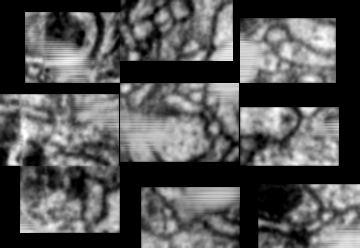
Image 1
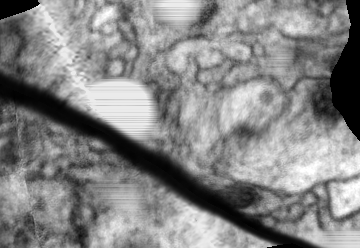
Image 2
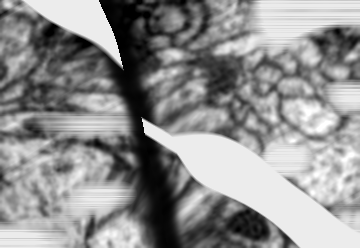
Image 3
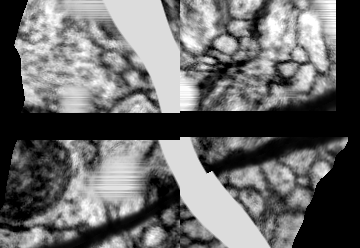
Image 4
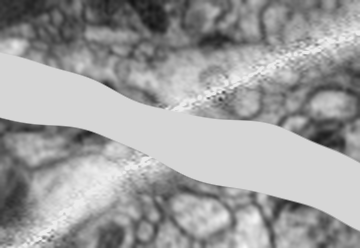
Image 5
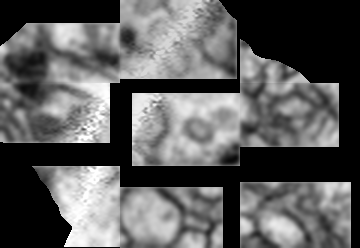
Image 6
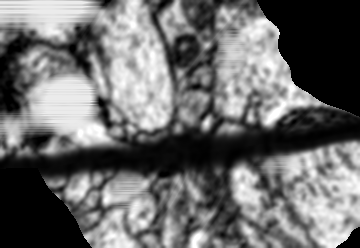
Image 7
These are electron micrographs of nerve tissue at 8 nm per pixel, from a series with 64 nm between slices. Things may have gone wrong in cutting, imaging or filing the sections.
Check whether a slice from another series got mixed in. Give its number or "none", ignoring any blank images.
none

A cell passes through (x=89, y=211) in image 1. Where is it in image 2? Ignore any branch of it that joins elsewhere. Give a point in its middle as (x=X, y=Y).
(x=83, y=217)

